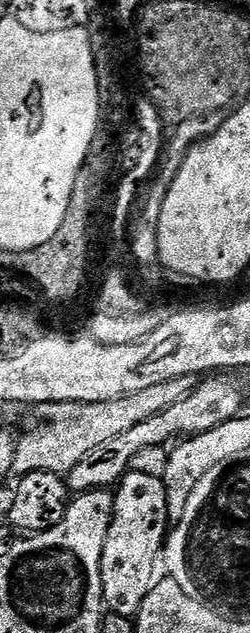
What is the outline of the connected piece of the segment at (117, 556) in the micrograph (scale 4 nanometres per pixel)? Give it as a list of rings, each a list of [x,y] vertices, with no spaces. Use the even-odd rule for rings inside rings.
[[[127,471],[122,482],[117,484],[114,496],[114,513],[110,516],[108,537],[101,547],[100,577],[102,578],[102,597],[113,614],[134,617],[138,606],[148,597],[151,587],[155,586],[154,566],[158,563],[158,554],[162,551],[162,542],[166,539],[166,522],[170,519],[168,506],[168,488],[162,479],[148,477],[148,473]]]

